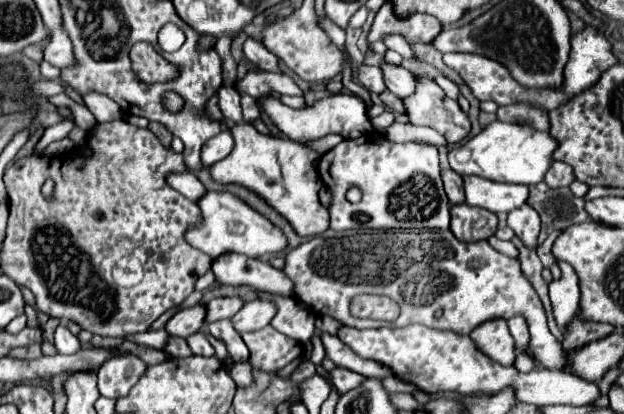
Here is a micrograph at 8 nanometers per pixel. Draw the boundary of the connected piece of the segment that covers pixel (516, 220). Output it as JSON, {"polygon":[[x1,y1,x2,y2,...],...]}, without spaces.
{"polygon":[[529,204,515,208,513,212,509,212,507,218,507,226,513,228,513,232,529,246,529,248,537,248,537,236,539,236,539,214,535,208,531,208]]}

